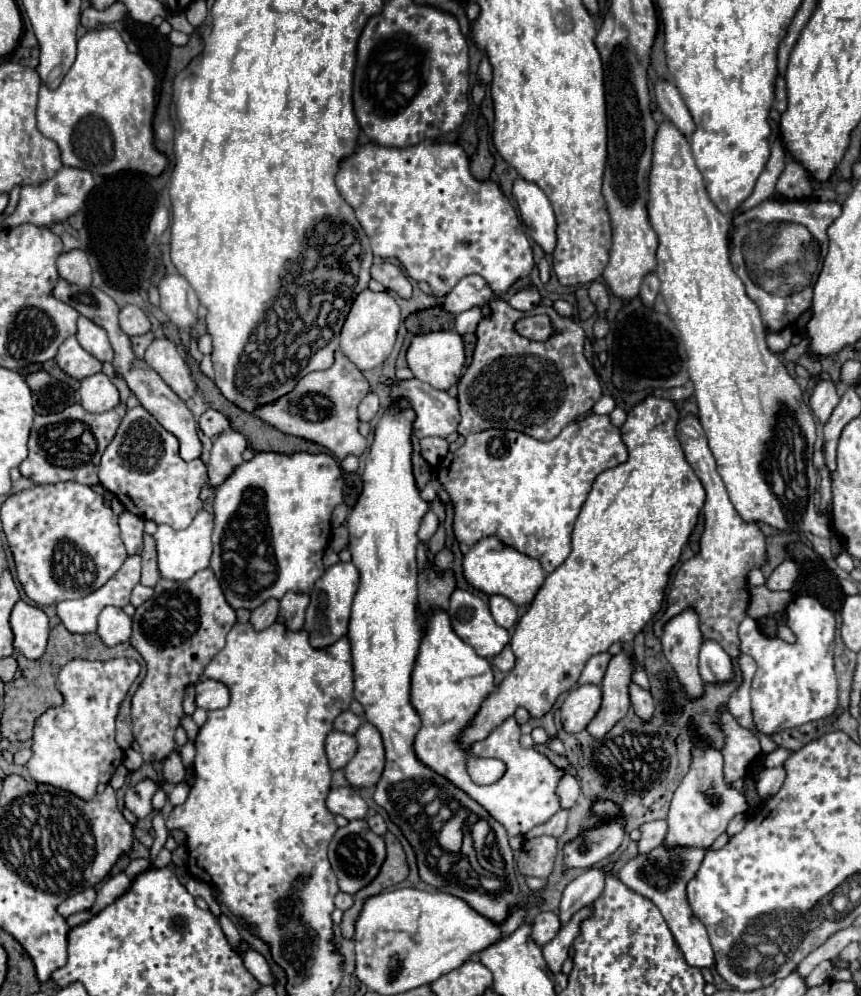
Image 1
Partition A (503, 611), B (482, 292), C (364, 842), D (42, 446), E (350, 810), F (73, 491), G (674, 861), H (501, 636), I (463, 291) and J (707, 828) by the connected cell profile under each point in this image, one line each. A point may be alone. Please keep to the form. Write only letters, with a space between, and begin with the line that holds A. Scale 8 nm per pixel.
A
B I
C
D
E
F
G
H
J

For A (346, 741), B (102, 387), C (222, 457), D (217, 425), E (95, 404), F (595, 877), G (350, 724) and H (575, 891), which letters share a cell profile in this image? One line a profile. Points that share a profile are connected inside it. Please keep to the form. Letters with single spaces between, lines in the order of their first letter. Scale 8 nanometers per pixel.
A
B E
C
D
F H
G

